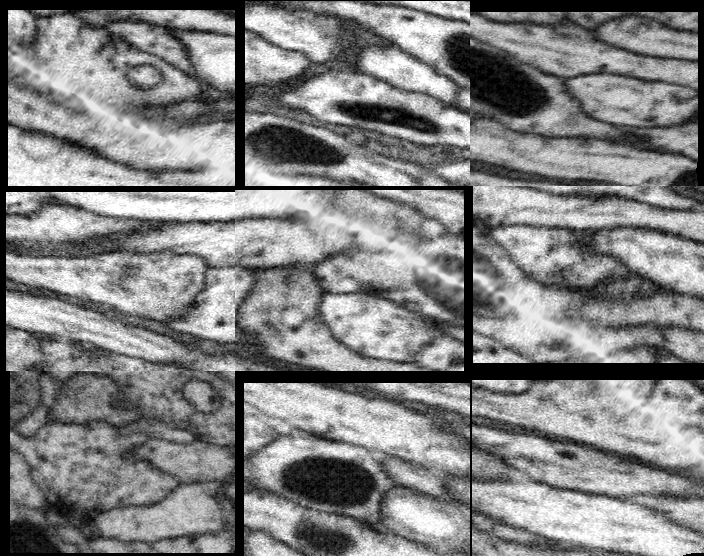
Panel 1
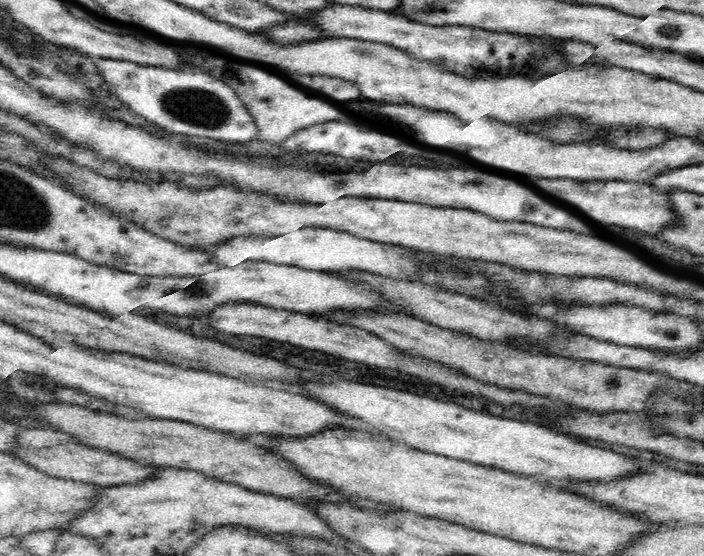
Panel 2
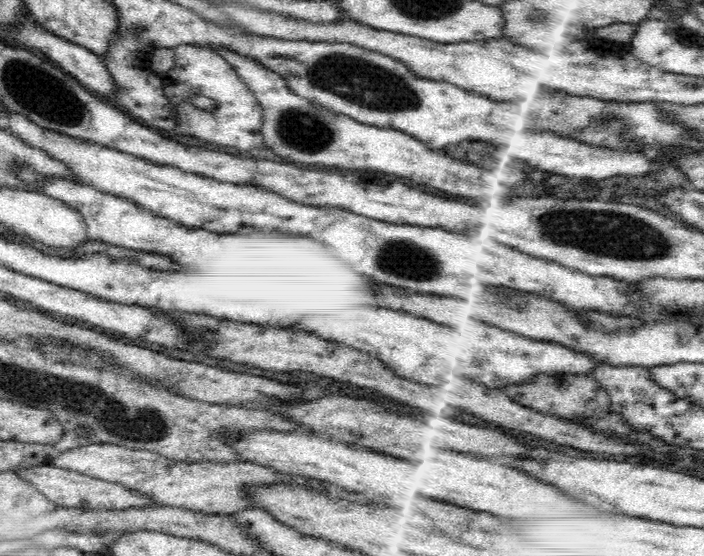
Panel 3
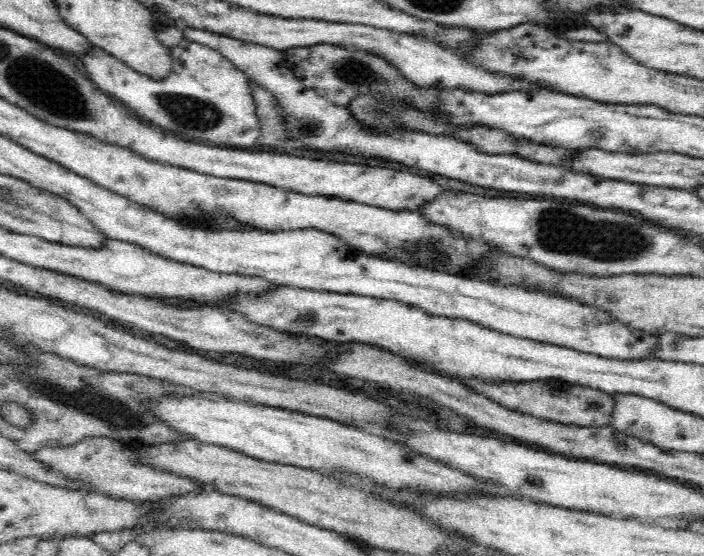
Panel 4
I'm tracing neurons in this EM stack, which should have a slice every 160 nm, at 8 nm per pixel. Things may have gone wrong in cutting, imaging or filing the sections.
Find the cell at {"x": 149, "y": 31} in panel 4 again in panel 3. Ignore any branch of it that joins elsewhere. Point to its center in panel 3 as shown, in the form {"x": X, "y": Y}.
{"x": 76, "y": 15}

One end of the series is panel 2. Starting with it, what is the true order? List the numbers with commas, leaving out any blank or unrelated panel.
2, 4, 3, 1

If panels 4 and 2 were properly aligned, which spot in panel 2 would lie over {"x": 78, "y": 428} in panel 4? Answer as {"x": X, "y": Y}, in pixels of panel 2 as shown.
{"x": 89, "y": 419}

